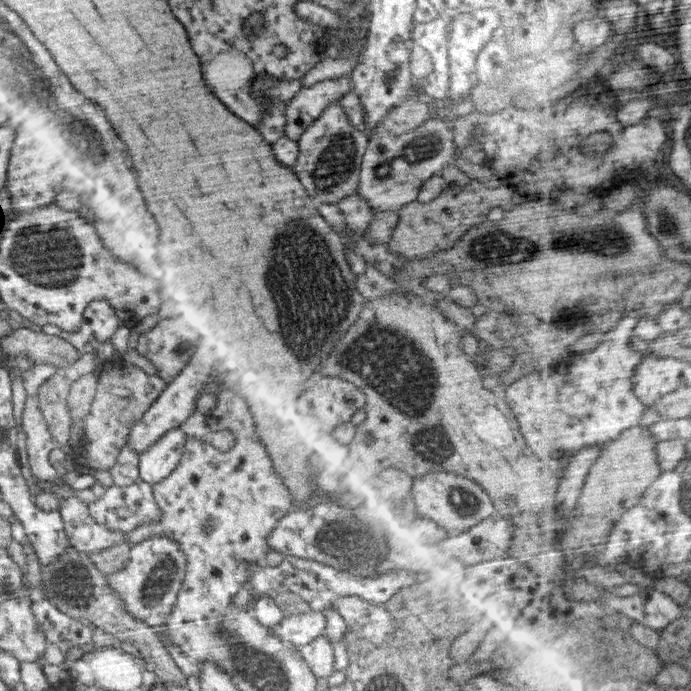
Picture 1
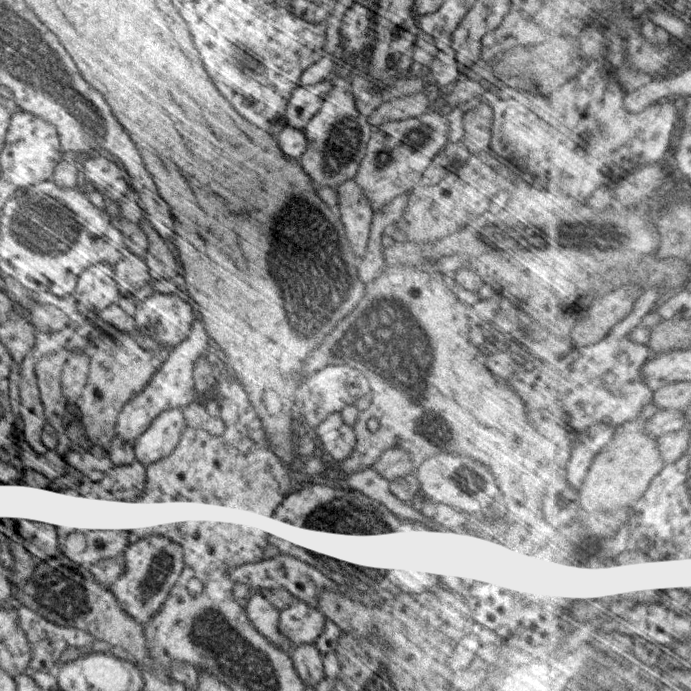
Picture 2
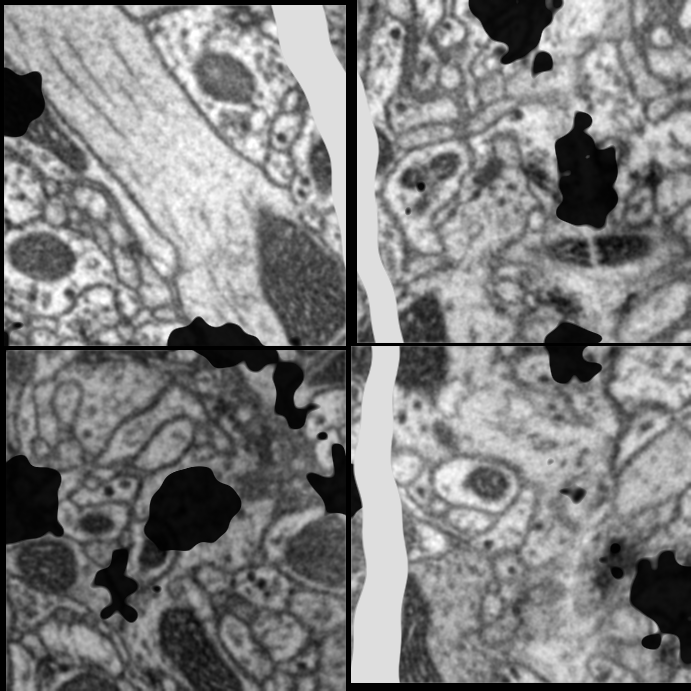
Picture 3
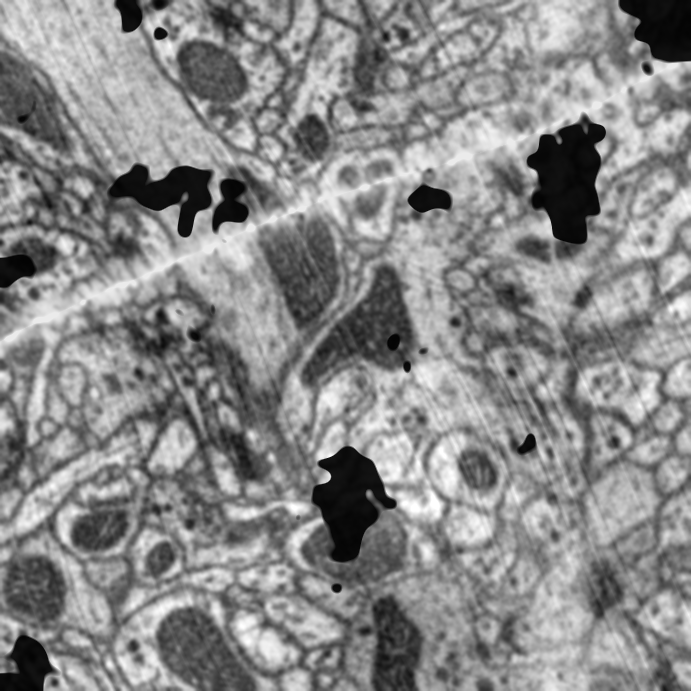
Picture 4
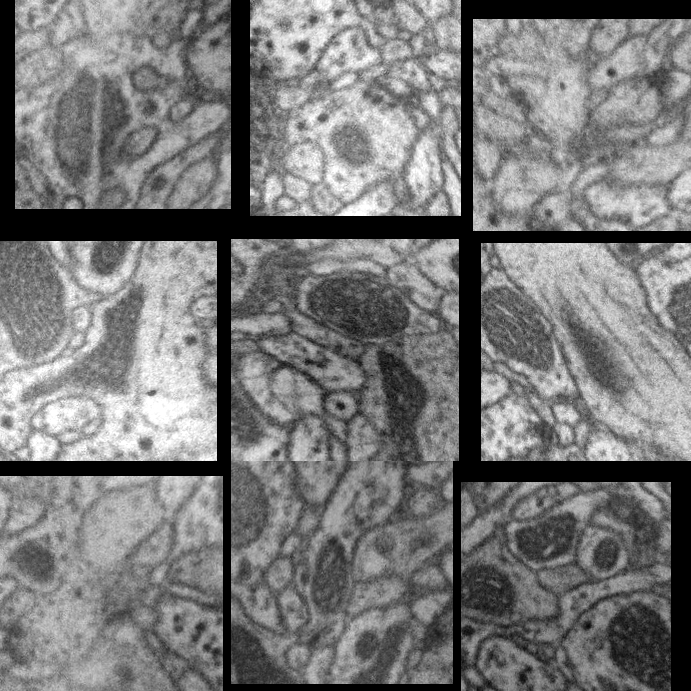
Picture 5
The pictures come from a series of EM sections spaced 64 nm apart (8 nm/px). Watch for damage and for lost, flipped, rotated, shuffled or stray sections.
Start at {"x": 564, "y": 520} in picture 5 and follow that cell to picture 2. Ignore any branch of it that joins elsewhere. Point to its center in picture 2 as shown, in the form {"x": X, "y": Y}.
{"x": 85, "y": 547}

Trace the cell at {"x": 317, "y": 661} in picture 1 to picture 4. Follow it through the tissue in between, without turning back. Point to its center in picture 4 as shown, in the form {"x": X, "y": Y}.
{"x": 296, "y": 683}

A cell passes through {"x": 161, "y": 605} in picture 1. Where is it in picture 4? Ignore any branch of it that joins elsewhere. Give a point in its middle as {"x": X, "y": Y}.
{"x": 155, "y": 556}

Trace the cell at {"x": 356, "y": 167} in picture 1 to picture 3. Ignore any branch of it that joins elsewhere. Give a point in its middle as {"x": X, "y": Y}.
{"x": 322, "y": 164}

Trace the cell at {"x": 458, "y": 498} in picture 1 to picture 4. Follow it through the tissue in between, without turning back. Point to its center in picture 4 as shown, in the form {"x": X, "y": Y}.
{"x": 465, "y": 467}

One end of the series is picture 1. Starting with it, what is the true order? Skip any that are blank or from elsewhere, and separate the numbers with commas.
1, 2, 3, 4, 5

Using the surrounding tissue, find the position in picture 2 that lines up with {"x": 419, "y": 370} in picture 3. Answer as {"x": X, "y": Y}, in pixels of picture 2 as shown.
{"x": 398, "y": 359}

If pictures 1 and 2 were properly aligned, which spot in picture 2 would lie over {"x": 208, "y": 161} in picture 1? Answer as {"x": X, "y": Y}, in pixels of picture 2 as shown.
{"x": 214, "y": 154}

